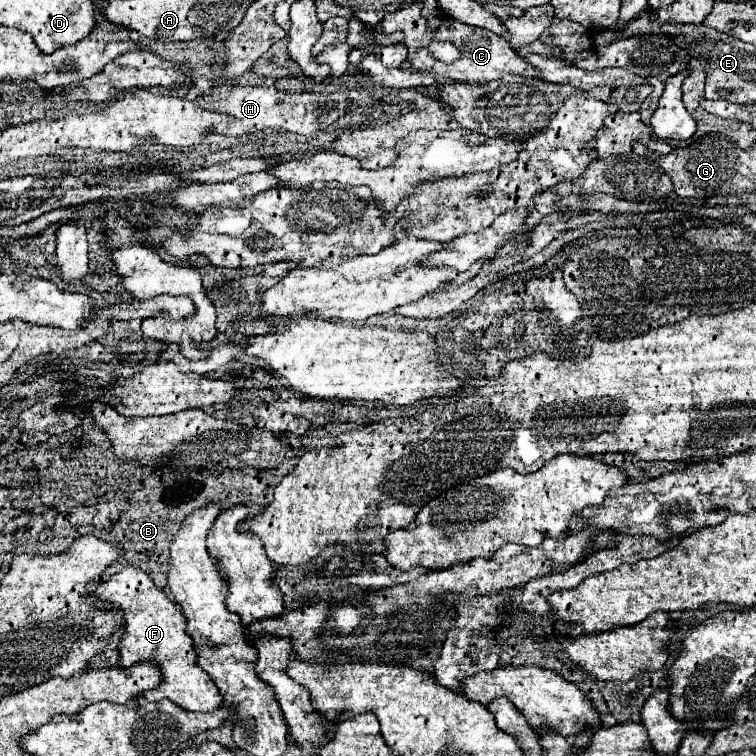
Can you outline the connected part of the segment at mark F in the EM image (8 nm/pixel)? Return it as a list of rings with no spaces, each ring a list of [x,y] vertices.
[[[127,566],[113,574],[107,582],[101,582],[95,596],[113,602],[125,612],[125,634],[119,644],[121,666],[133,666],[137,662],[157,662],[161,668],[161,686],[143,692],[151,702],[169,698],[177,706],[191,712],[213,712],[223,704],[217,686],[211,682],[207,672],[197,666],[197,652],[191,636],[185,632],[185,616],[177,604],[173,604],[163,590],[159,590],[147,572],[135,566]]]

